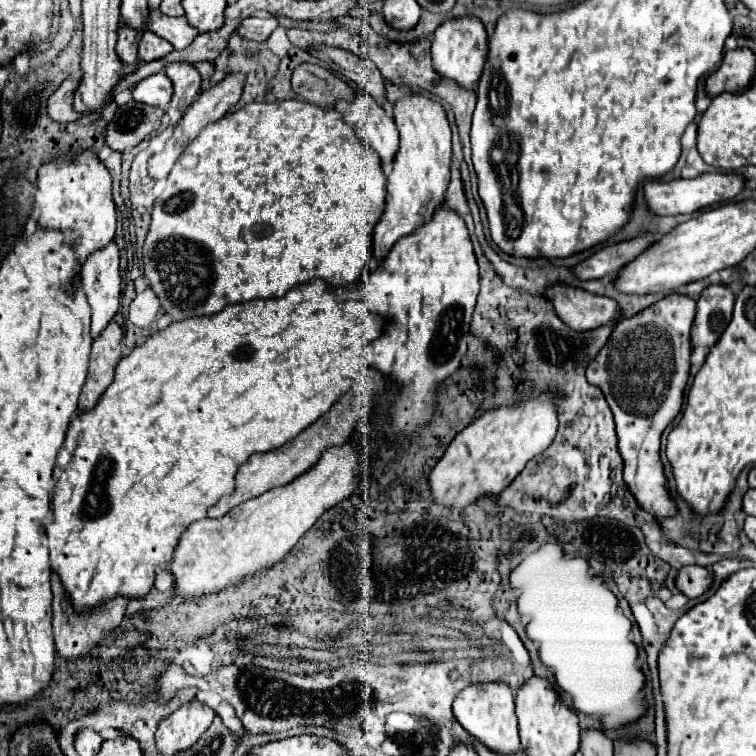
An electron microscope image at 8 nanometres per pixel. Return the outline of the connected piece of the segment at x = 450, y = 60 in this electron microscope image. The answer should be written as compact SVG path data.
M456 16L450 20L444 20L436 30L432 38L432 58L434 68L438 74L456 80L460 86L468 90L476 90L476 84L482 76L482 68L488 54L488 34L480 18L476 16Z

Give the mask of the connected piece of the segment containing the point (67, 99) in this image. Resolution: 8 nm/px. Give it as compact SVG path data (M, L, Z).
M72 74L68 80L62 82L62 86L50 96L48 100L48 114L52 120L56 122L74 122L74 120L82 120L84 114L76 112L72 108L72 100L74 100L74 92L80 84L80 74Z

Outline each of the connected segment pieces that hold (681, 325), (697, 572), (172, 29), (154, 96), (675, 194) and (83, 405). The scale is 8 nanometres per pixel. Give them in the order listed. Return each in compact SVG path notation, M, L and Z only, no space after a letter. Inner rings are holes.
M676 294L632 318L624 318L586 370L588 380L602 388L614 414L618 448L624 460L624 482L638 506L658 518L678 512L660 460L660 436L682 406L690 374L690 328L694 312L696 302L686 294Z
M684 566L676 576L676 588L688 598L702 596L712 584L712 572L704 566Z
M160 10L148 12L146 26L150 32L168 40L176 50L184 50L198 36L198 32L194 28L190 28L186 18L170 18L170 16L162 14Z
M158 72L154 76L148 76L148 78L140 80L134 86L132 96L134 96L136 102L158 106L158 108L166 110L170 98L172 98L172 82L166 78L164 72Z
M700 174L700 176L690 178L690 180L678 178L678 180L670 180L670 182L660 182L660 180L646 182L644 184L644 198L646 198L646 206L652 214L658 214L658 216L692 214L700 208L732 200L736 194L742 192L742 188L744 188L742 176L736 176L736 174Z
M114 320L102 330L102 334L94 340L92 344L92 362L88 370L86 384L80 394L78 402L78 412L92 410L106 388L114 380L114 370L122 358L122 326L116 324Z

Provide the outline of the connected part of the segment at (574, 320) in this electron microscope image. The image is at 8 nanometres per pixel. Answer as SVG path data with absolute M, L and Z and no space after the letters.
M554 284L546 288L546 298L562 322L574 330L592 330L618 318L618 304L612 298L590 294L582 288Z

